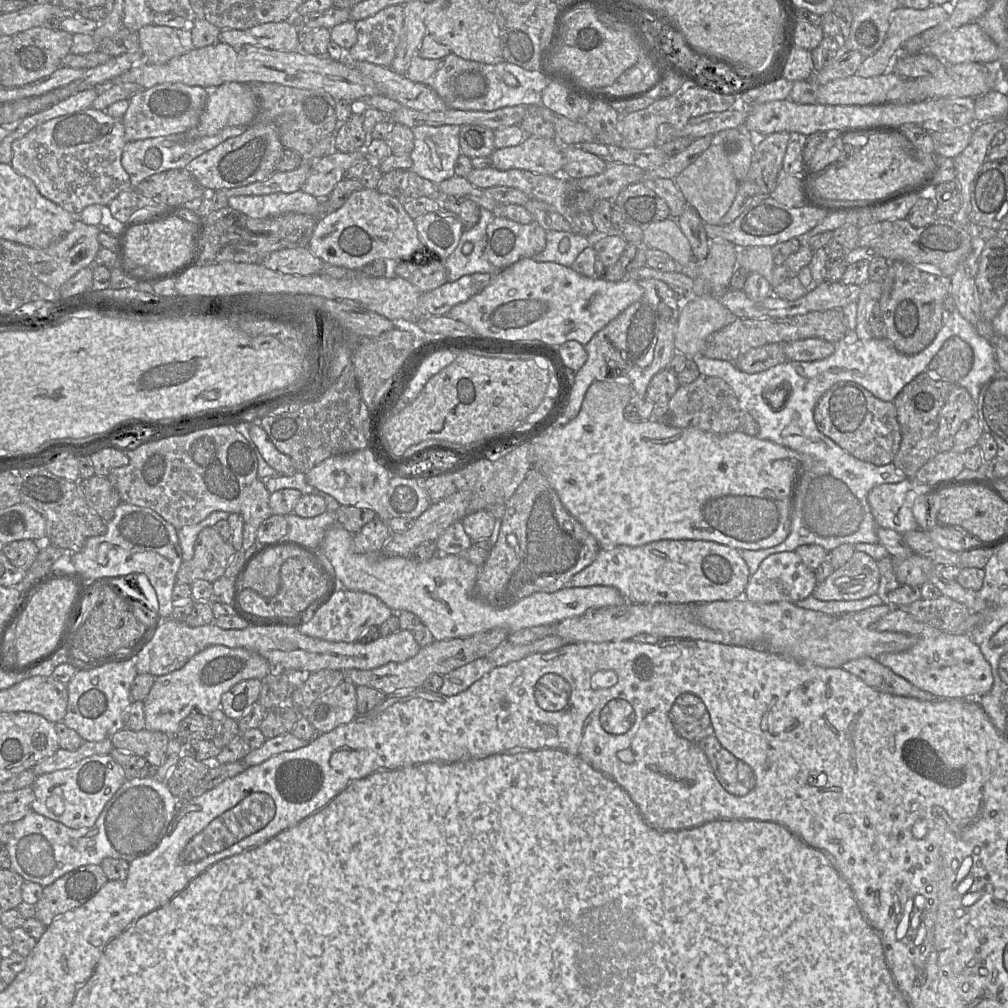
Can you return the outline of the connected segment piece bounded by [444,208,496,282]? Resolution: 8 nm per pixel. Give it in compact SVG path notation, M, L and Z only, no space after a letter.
M481 208L479 222L470 230L464 230L454 252L444 260L447 282L474 273L495 274L496 269L485 256L485 237L494 213Z

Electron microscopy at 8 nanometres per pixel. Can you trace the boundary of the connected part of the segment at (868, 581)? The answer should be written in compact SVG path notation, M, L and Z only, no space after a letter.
M855 551L852 557L813 590L814 597L824 600L859 600L877 593L879 571L877 561L864 552Z

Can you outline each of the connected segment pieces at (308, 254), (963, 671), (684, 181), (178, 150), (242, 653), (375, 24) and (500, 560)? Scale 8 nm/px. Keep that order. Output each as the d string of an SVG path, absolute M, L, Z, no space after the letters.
M304 247L272 252L262 264L270 270L284 274L313 275L322 272L324 262L308 247Z
M893 608L873 628L880 632L898 632L916 637L916 643L908 650L881 654L877 661L919 689L938 699L977 699L990 692L993 685L991 666L970 634L942 631L915 620L901 608Z
M711 144L693 163L674 179L687 205L693 208L704 223L718 225L735 200L739 182L724 151Z
M231 126L222 129L214 136L192 137L188 136L189 133L184 133L127 142L123 149L121 163L130 177L132 188L136 189L143 180L152 175L171 169L185 168L193 159L229 138L243 134L246 129L247 126Z
M211 645L195 654L183 667L158 676L143 701L145 728L174 735L179 723L191 713L210 714L220 709L221 696L235 684L248 680L262 680L273 671L269 662L246 648Z
M389 6L374 16L355 22L356 44L347 51L347 62L369 62L390 67L400 43L404 7Z
M534 467L506 504L498 539L480 567L475 594L494 605L507 605L536 592L552 593L566 587L576 573L590 565L600 550L597 540L565 509L547 478Z

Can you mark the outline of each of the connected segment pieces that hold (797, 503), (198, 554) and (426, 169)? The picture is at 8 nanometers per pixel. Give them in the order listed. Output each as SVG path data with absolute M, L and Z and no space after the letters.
M957 308L953 312L943 309L941 330L927 348L915 355L900 353L887 338L858 339L854 343L841 340L834 344L833 354L825 359L813 362L787 360L754 374L738 370L730 361L707 358L703 354L689 357L695 362L700 374L720 378L732 388L740 407L758 423L757 438L769 440L802 455L802 474L794 489L791 527L787 538L771 548L738 550L749 568L750 575L757 571L760 563L769 555L795 551L801 545L817 544L830 552L845 543L878 543L877 525L868 504L868 493L878 485L898 483L908 477L892 463L877 466L842 449L818 430L814 421L814 408L824 393L842 381L860 384L875 397L894 402L908 383L928 370L930 362L944 342L953 336L963 338L977 352L973 366L959 380L959 386L966 388L977 404L982 386L999 367L991 344L977 333Z
M205 527L195 541L194 556L183 561L176 575L176 583L192 585L196 580L214 583L225 574L236 553L214 527Z
M459 125L412 128L414 148L410 153L412 172L438 185L455 175L454 166L461 155Z

